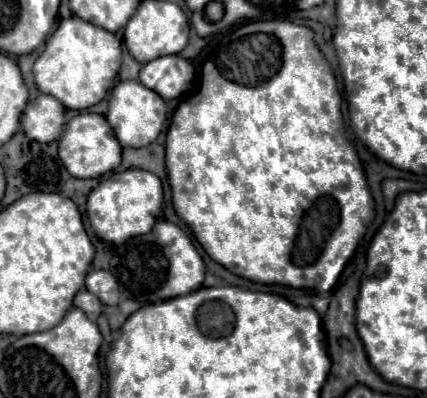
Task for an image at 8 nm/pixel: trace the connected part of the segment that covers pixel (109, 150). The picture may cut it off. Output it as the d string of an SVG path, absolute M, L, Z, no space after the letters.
M85 112L67 122L65 132L59 140L59 158L71 176L97 178L115 170L121 164L121 144L117 144L113 130L109 128L109 124L105 124L105 118L101 114Z

